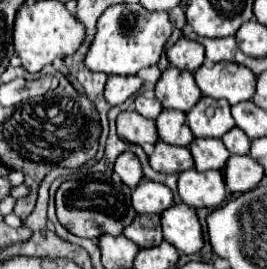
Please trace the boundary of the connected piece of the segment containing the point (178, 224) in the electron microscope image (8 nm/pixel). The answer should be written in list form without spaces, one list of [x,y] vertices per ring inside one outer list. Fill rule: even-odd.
[[[180,203],[168,207],[160,215],[164,239],[174,245],[180,253],[196,253],[204,245],[202,227],[198,231],[198,215],[196,209]]]

